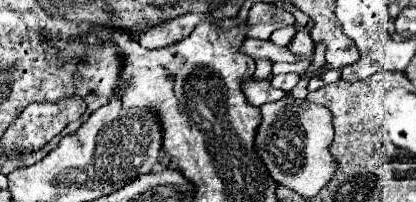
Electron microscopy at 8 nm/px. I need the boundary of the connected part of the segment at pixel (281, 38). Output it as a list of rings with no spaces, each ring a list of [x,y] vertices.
[[[290,24],[288,28],[276,30],[276,32],[270,36],[270,40],[276,42],[278,46],[288,46],[288,44],[294,40],[294,34],[296,34],[296,24]]]

